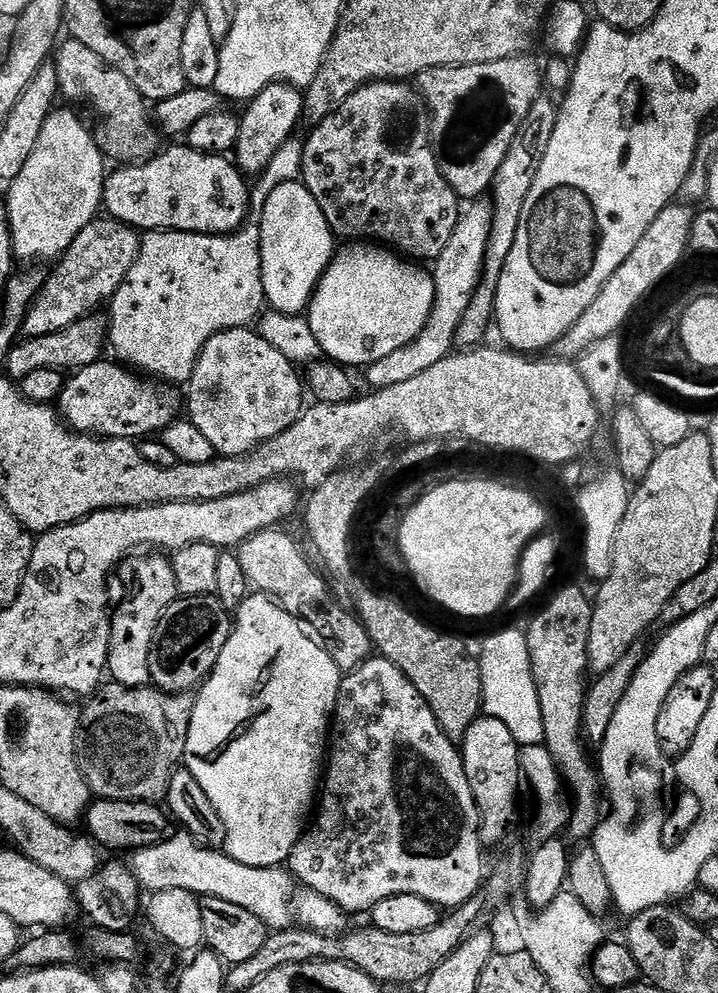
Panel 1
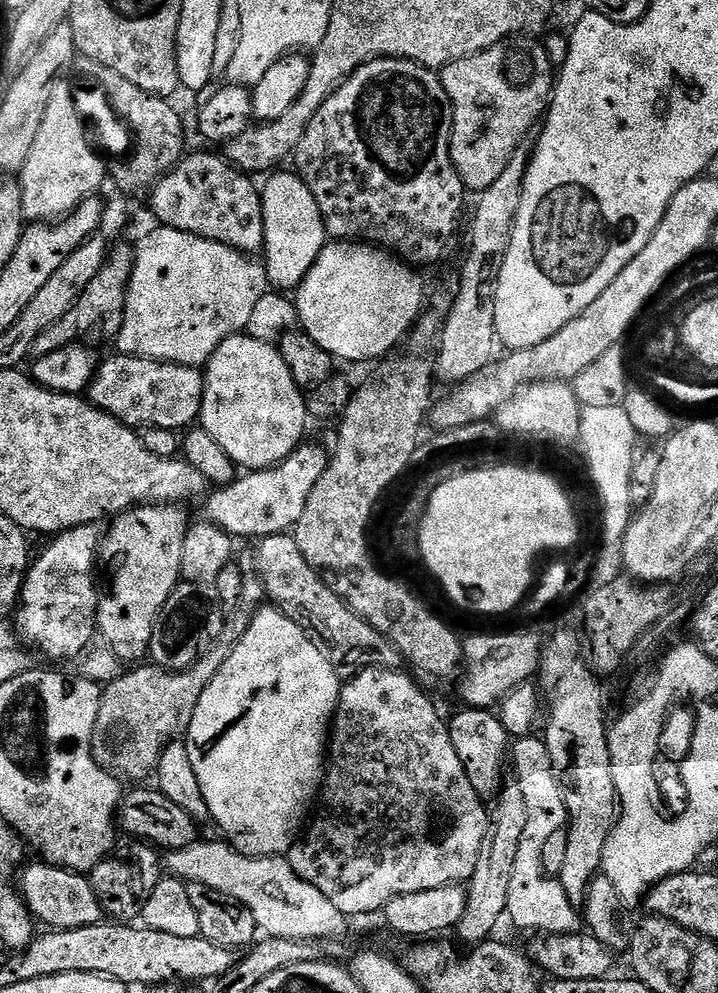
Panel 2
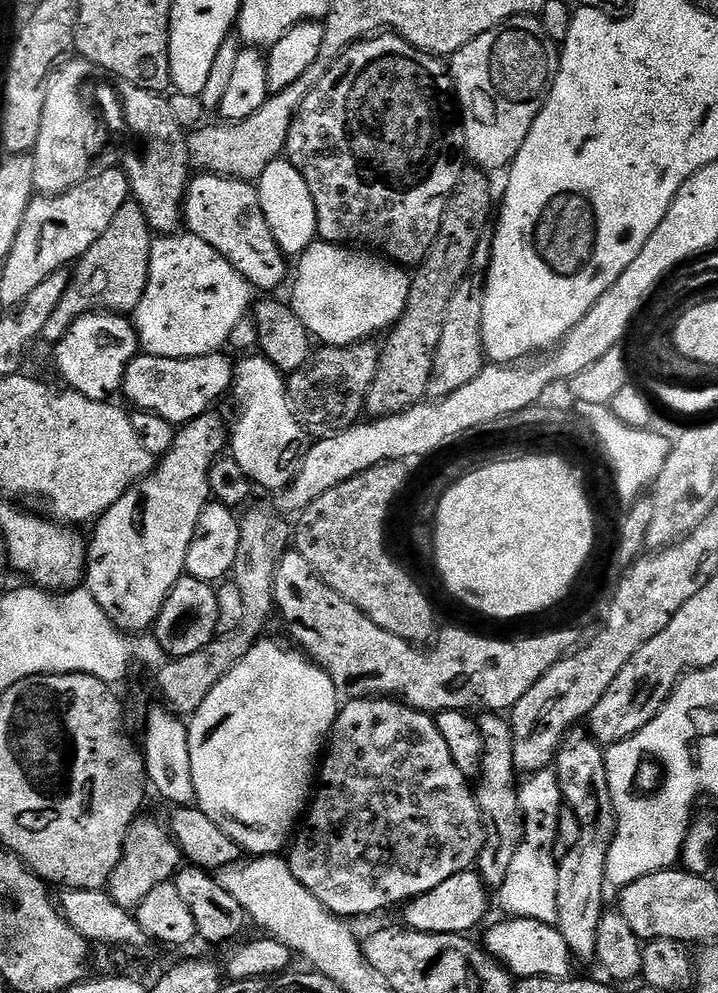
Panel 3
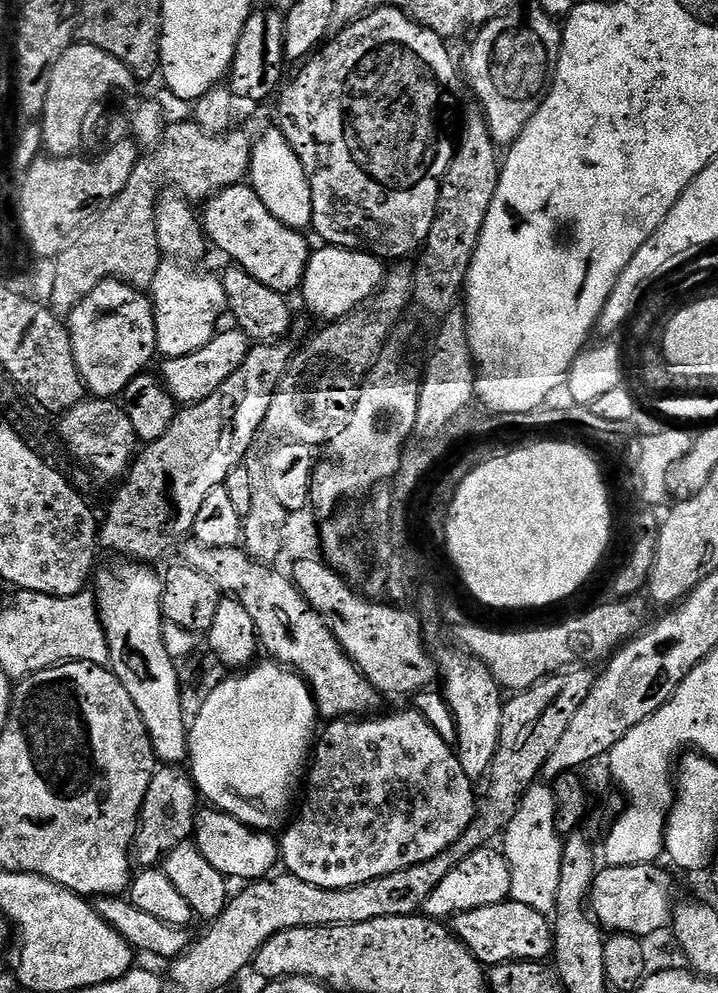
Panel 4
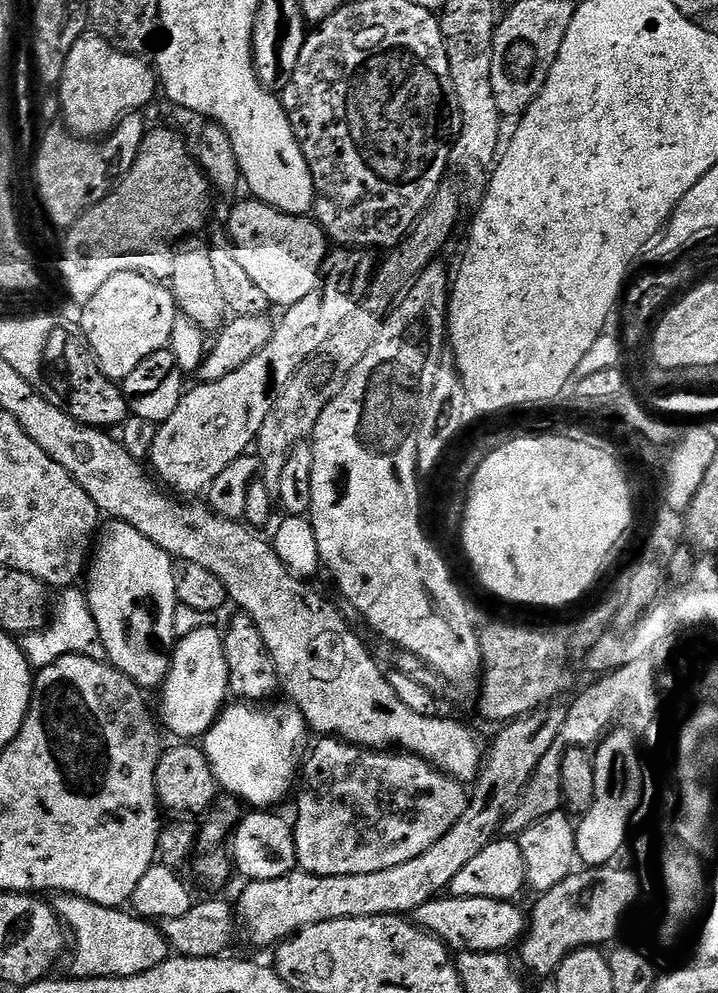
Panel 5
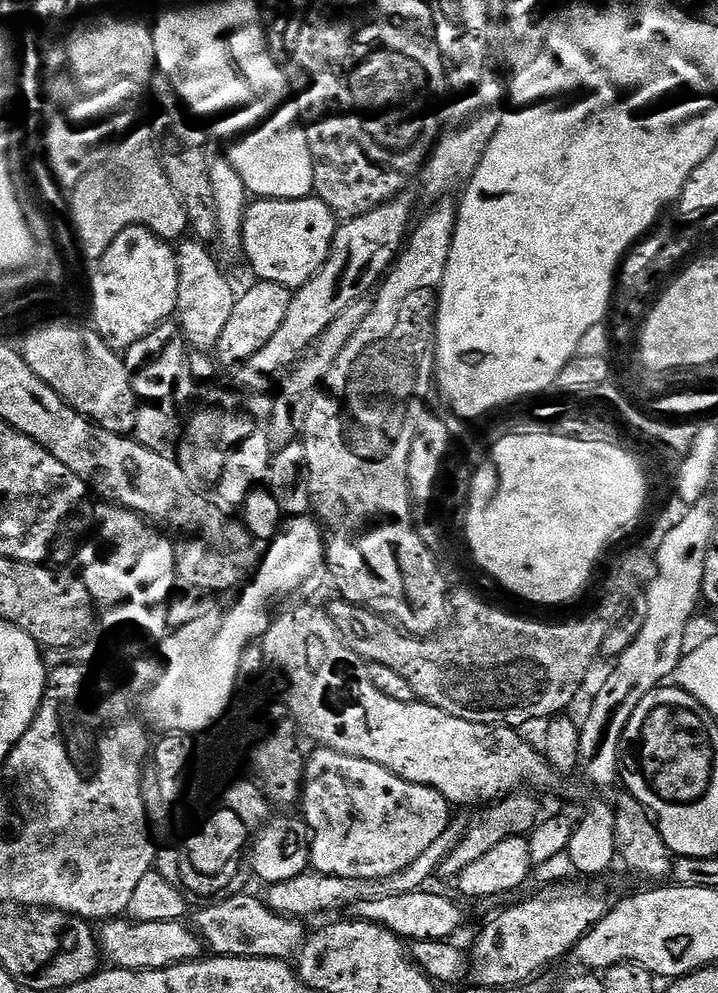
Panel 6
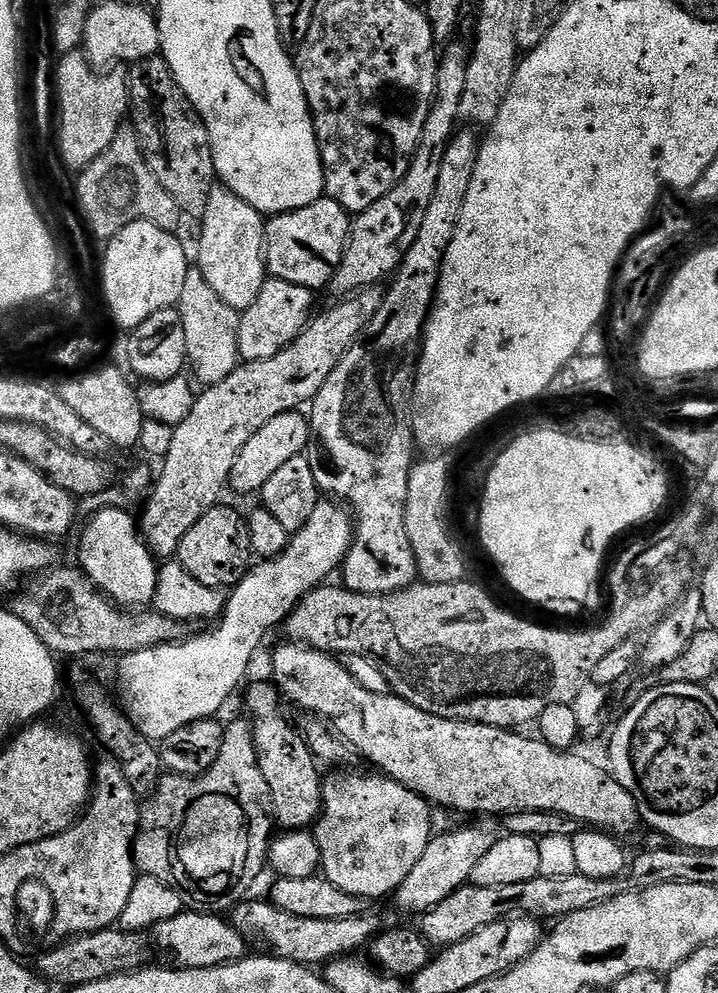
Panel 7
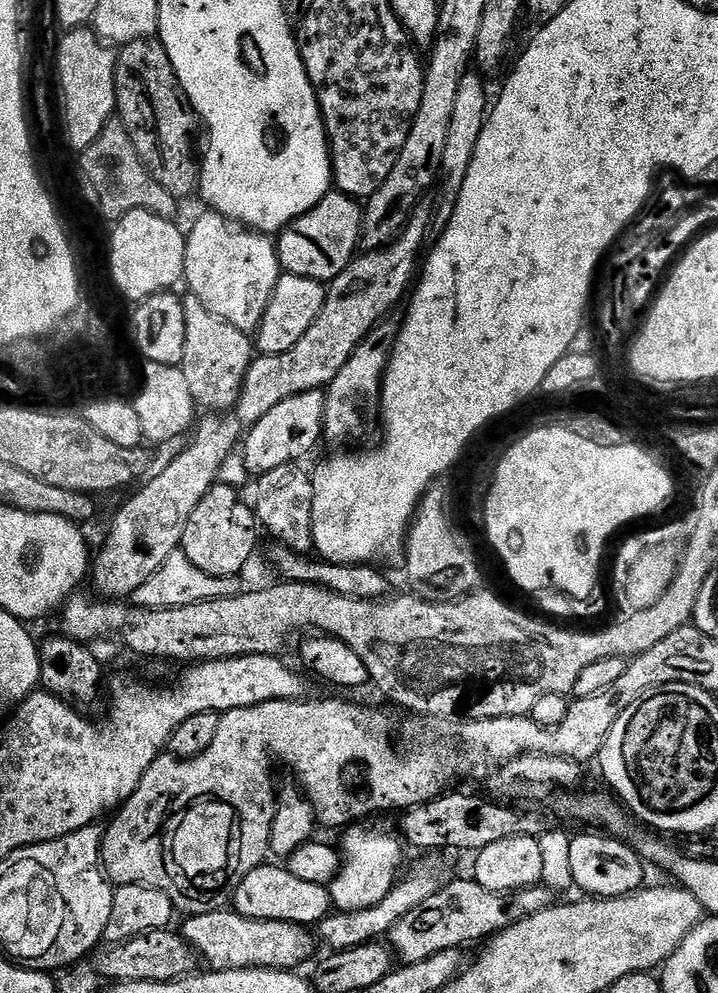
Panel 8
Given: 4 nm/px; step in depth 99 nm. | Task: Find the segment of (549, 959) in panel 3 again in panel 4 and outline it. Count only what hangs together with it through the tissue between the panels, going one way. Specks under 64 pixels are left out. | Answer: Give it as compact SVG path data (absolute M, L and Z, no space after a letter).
M511 898L494 906L463 912L451 921L450 928L456 939L484 966L508 964L512 960L544 962L554 952L554 928L549 917Z

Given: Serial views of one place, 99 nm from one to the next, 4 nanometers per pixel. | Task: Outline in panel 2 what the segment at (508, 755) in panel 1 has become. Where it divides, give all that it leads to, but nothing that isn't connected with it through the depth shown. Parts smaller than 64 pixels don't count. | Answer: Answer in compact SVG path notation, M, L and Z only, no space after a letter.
M461 707L461 712L453 720L447 721L450 742L462 758L462 766L468 772L470 786L480 795L481 800L492 802L500 795L500 789L506 783L504 776L504 756L510 752L510 737L504 729L504 722L495 711L486 708Z

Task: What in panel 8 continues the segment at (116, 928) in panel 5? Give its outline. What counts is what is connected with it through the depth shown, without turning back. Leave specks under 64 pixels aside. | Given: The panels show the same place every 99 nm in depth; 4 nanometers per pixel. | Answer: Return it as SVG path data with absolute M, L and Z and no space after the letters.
M225 910L223 912L211 912L210 914L198 914L197 916L188 916L185 919L182 935L188 941L197 957L204 960L209 969L225 972L226 970L242 970L243 968L279 968L281 970L299 969L299 964L304 964L316 952L318 940L315 935L312 936L307 927L302 924L291 924L281 920L255 920L246 918L234 910Z

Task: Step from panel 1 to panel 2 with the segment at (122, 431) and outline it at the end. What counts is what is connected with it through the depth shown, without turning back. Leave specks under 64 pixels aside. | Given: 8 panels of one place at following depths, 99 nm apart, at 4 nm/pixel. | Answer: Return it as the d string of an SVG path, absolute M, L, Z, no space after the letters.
M115 355L97 367L96 377L88 385L86 396L94 407L109 412L133 430L184 430L199 421L204 397L204 374L200 368L147 360L141 356Z

